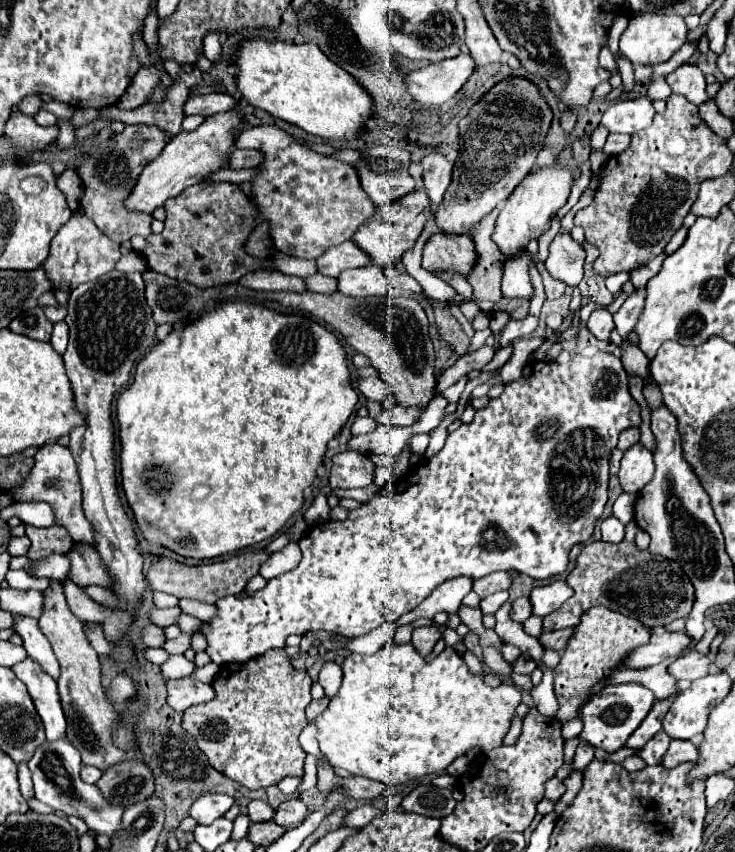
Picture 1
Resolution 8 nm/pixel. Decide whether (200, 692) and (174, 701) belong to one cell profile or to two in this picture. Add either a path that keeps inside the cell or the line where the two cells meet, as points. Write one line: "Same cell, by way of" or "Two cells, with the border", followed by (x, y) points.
Same cell, by way of (195, 698)

